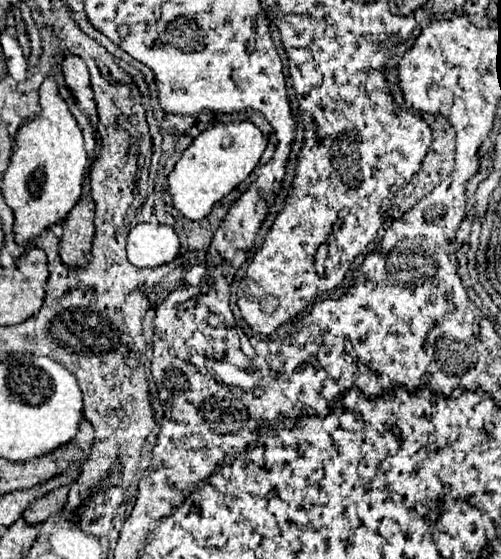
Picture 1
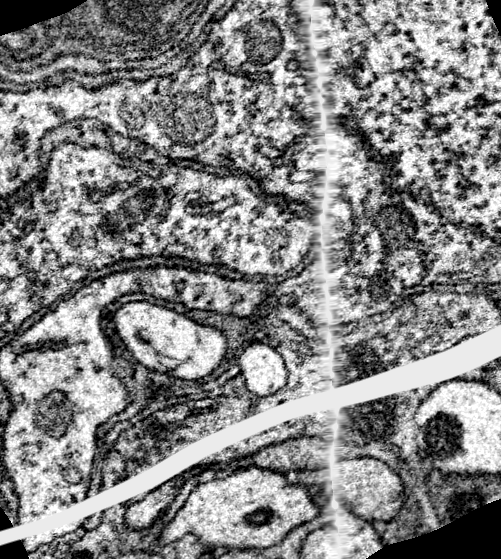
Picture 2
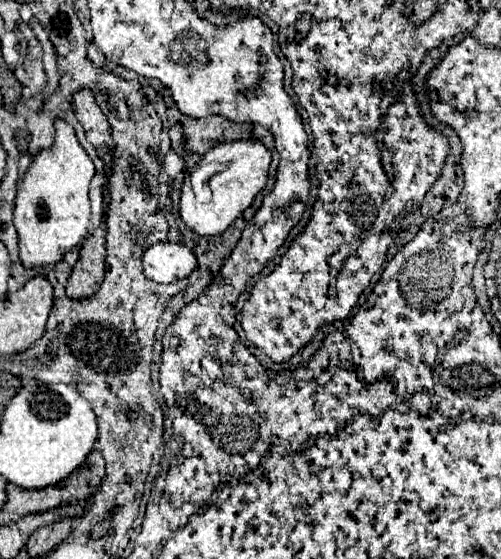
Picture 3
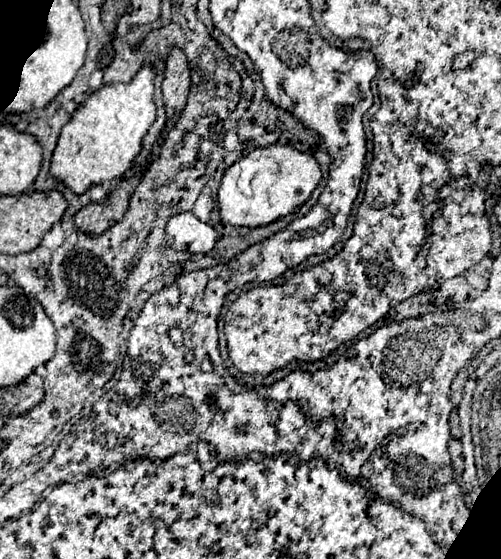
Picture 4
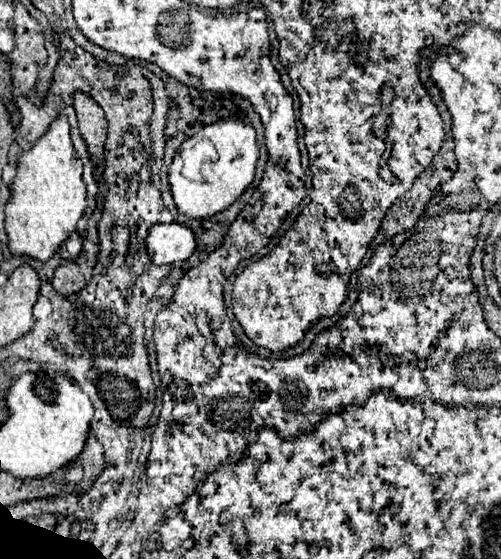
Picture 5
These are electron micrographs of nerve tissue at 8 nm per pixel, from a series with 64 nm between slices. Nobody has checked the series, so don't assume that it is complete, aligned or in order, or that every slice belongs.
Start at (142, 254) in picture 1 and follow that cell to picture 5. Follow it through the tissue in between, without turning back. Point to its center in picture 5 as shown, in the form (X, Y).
(167, 244)

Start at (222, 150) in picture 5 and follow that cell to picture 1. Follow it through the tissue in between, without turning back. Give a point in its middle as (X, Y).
(225, 155)

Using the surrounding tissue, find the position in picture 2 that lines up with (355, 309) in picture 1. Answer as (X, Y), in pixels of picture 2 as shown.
(252, 158)

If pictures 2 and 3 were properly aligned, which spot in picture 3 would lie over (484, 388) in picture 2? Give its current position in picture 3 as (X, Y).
(72, 457)

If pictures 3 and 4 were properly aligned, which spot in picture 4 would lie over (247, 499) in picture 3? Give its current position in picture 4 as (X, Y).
(153, 476)

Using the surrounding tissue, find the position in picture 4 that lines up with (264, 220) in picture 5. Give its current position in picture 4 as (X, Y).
(291, 257)

